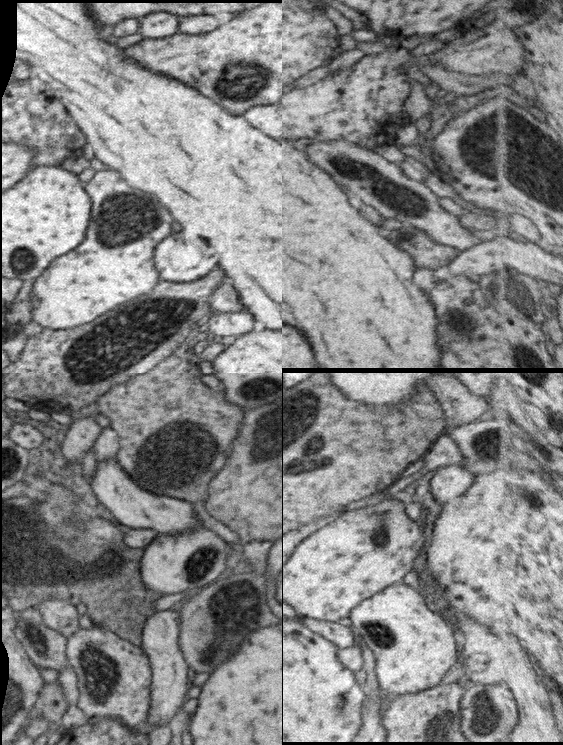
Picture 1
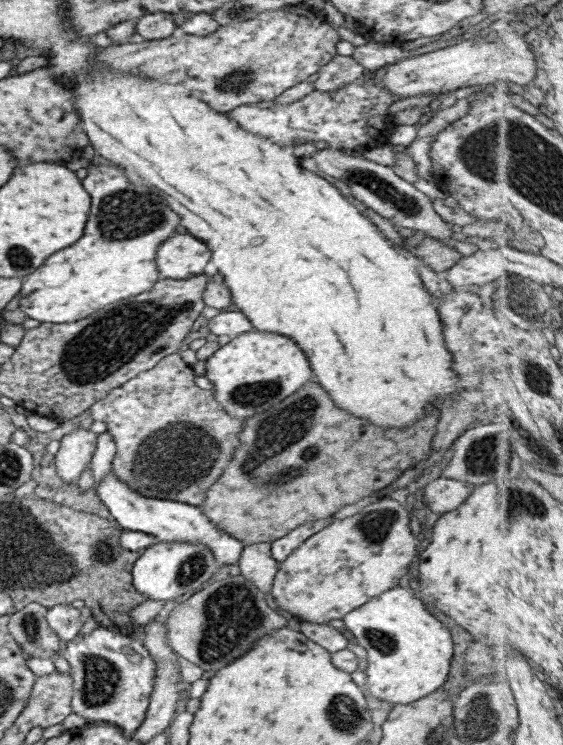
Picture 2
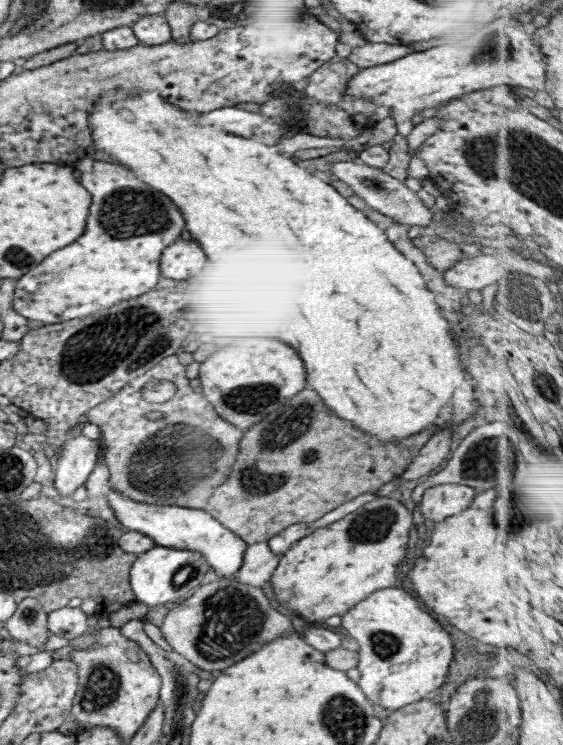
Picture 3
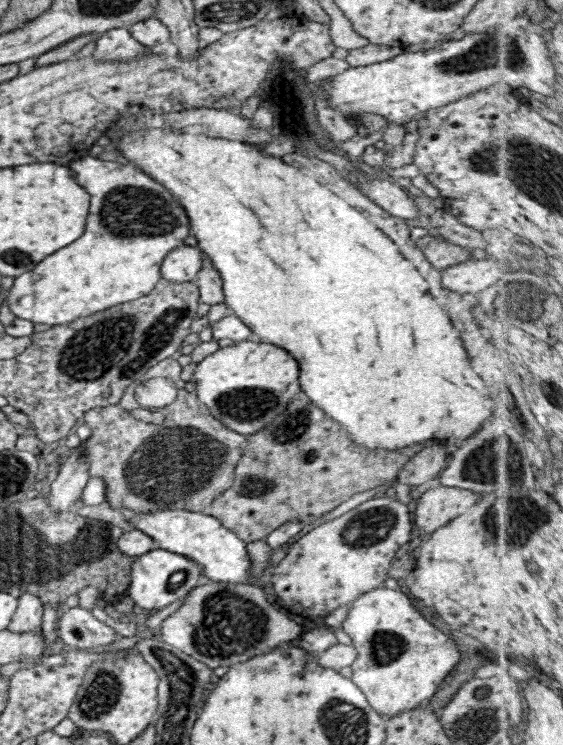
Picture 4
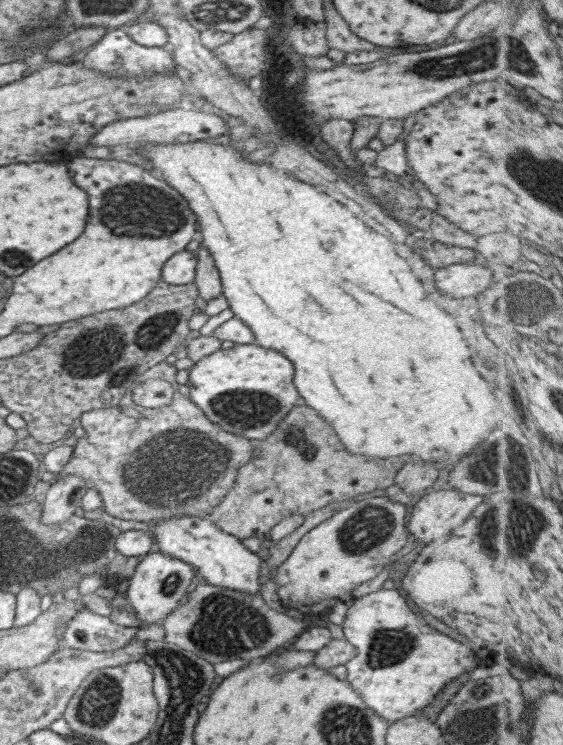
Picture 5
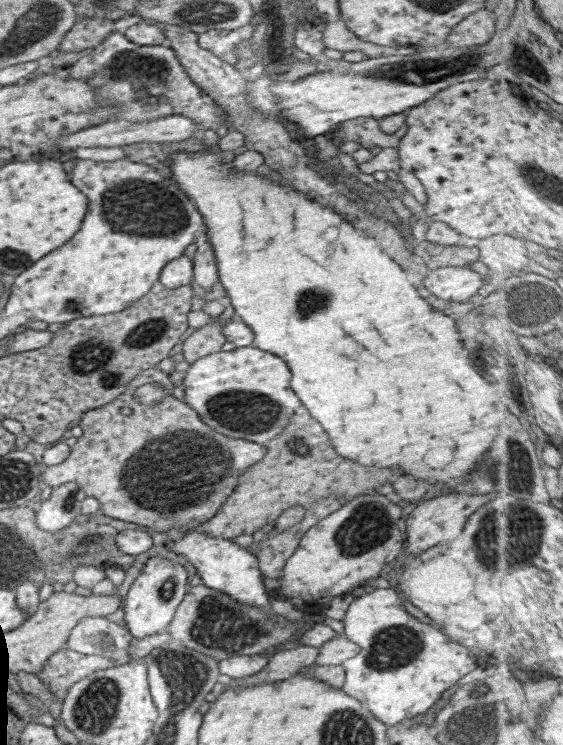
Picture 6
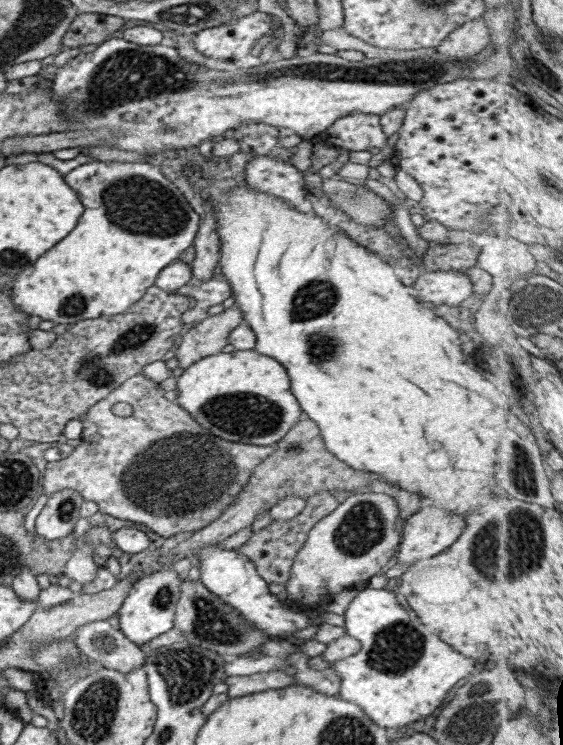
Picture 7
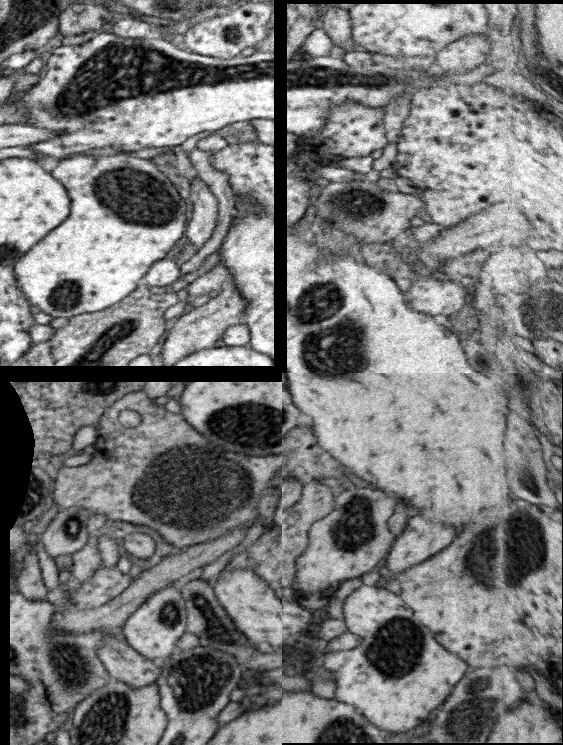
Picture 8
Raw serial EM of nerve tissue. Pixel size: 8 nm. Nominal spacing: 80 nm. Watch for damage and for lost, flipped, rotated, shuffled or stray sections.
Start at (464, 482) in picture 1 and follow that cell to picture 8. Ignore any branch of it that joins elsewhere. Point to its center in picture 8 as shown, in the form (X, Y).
(419, 542)

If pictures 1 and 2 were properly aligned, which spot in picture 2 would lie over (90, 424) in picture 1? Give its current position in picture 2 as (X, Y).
(89, 424)

